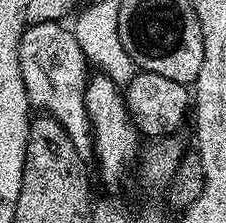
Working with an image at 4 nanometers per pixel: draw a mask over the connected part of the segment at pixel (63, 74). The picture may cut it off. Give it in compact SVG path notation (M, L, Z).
M61 22L27 26L18 50L20 73L24 77L24 89L28 93L31 108L54 115L60 125L64 125L68 137L72 137L76 149L86 153L94 142L86 108L86 84L92 71L73 30L64 26Z

